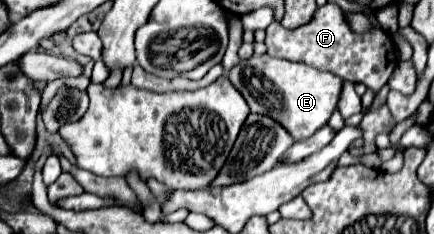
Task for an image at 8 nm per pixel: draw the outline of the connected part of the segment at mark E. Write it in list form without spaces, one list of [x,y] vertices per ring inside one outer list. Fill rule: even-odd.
[[[265,54],[241,60],[229,72],[229,80],[243,94],[251,112],[271,116],[283,128],[289,128],[293,140],[305,140],[323,128],[335,112],[343,90],[343,80],[331,72],[321,72],[301,62],[269,58]],[[277,92],[281,92],[281,102],[275,98]]]

